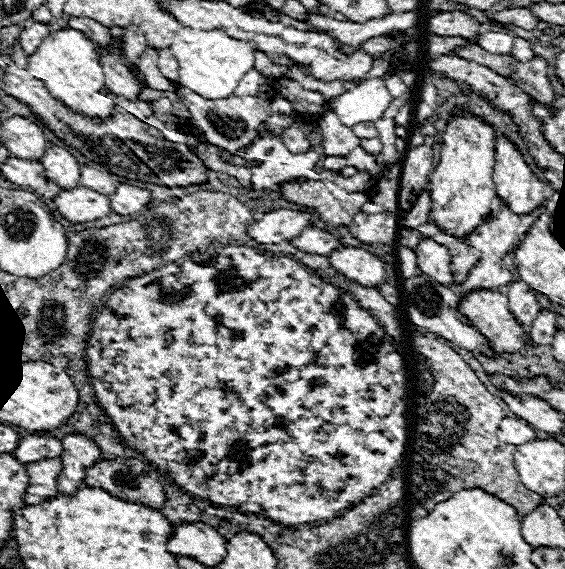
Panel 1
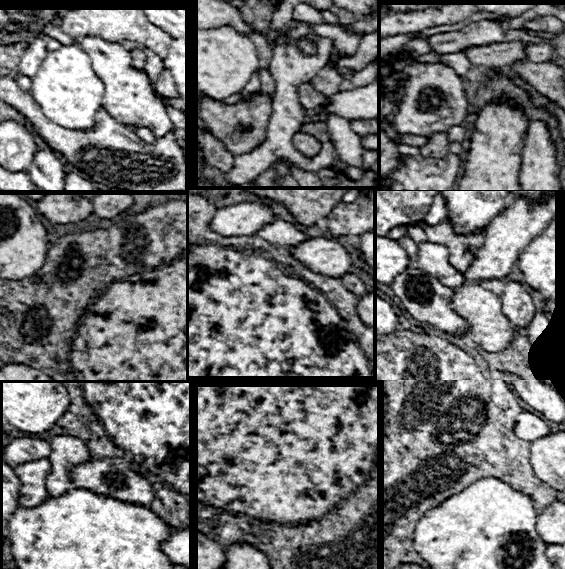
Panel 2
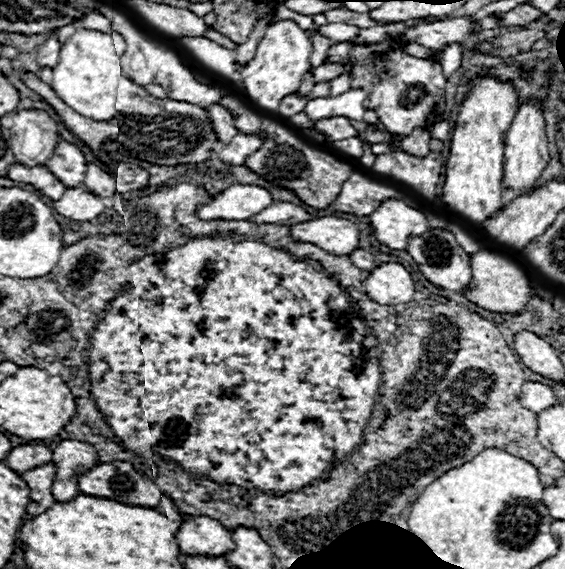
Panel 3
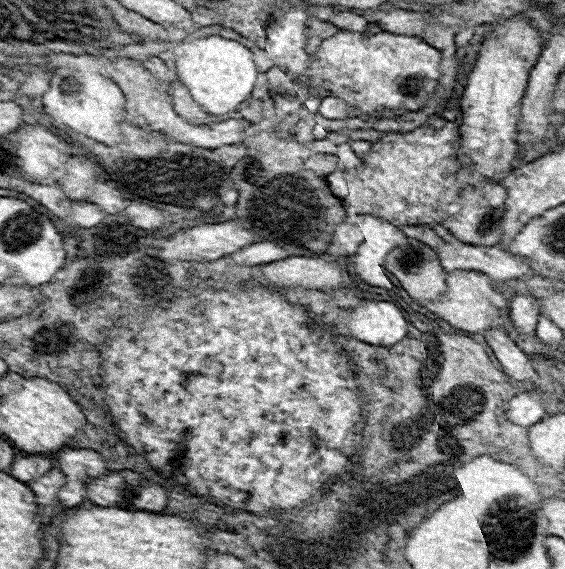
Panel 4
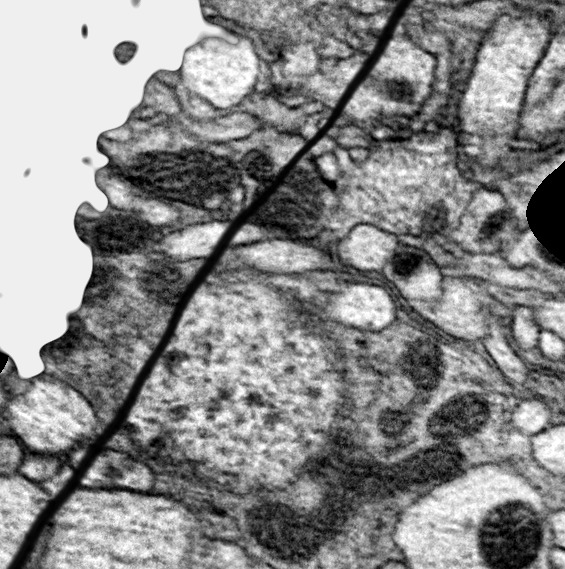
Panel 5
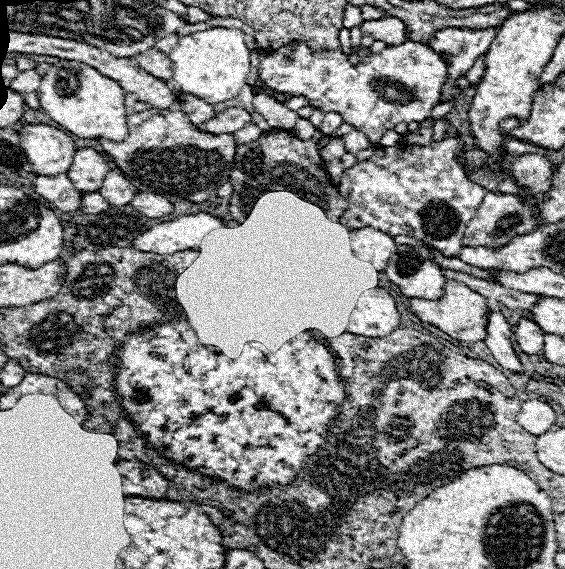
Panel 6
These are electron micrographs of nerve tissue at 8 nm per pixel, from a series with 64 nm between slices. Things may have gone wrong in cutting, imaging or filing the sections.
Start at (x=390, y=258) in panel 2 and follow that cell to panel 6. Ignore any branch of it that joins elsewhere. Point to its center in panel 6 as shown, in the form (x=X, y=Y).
(x=368, y=250)

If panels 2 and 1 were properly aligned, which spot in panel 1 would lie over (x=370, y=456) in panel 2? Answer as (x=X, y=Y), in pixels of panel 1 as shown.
(x=388, y=453)

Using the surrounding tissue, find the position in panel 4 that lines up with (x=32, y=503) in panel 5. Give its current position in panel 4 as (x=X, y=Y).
(x=23, y=506)

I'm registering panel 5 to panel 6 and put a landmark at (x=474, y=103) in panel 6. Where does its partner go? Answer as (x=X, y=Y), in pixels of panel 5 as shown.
(x=466, y=98)

